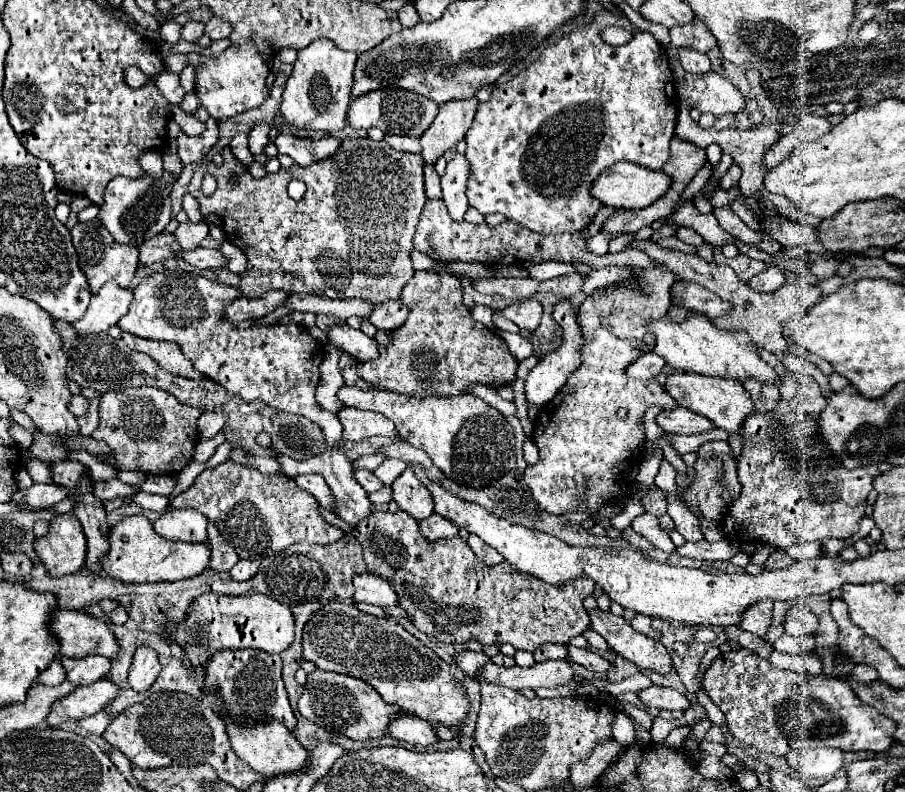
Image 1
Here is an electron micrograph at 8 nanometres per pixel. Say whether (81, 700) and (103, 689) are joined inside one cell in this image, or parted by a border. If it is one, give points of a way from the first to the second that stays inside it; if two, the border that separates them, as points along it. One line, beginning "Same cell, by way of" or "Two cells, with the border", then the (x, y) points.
Same cell, by way of (92, 699)

